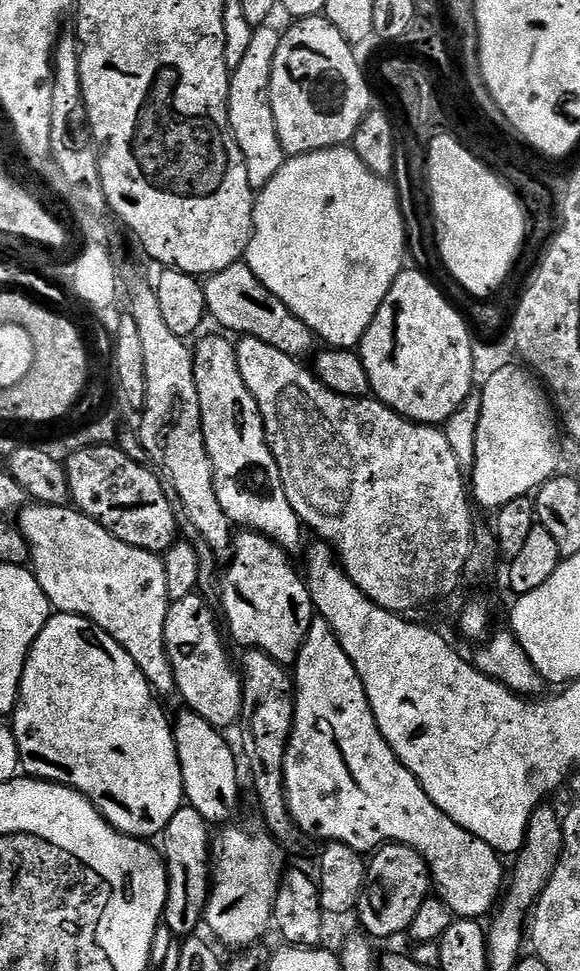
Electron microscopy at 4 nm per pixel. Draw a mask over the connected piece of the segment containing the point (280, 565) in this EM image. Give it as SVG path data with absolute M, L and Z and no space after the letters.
M241 531L235 537L234 547L230 552L232 561L223 565L218 576L218 589L220 588L220 608L224 611L224 620L228 623L228 632L232 640L244 650L264 652L269 659L281 666L288 666L296 659L300 645L306 635L305 625L300 625L300 596L305 595L306 584L303 579L296 577L294 569L284 564L281 549L267 536L257 532Z

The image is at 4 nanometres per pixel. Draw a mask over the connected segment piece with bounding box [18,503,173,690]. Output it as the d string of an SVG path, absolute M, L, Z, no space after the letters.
M33 503L20 509L18 519L18 532L27 545L30 571L40 589L44 591L49 605L56 612L81 616L93 629L101 628L118 647L124 648L125 654L129 656L127 659L135 665L139 675L143 676L153 689L171 689L171 669L164 654L164 619L168 613L170 599L161 557L114 539L109 533L98 530L96 524L80 512L68 506L52 507L48 504Z

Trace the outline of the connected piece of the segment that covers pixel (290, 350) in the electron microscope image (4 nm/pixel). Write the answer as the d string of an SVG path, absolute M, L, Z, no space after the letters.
M240 264L207 277L202 284L207 315L211 315L220 327L238 334L237 336L258 340L284 355L301 358L314 344L312 333L303 326L293 328L272 307L254 297L252 288L254 289L254 281L251 272Z

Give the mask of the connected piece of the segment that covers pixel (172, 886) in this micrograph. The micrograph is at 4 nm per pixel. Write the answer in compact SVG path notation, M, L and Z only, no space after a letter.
M181 806L170 818L162 833L162 863L166 873L163 923L179 938L191 937L201 927L202 905L210 891L210 864L206 859L204 835L210 831L205 820L194 809Z

